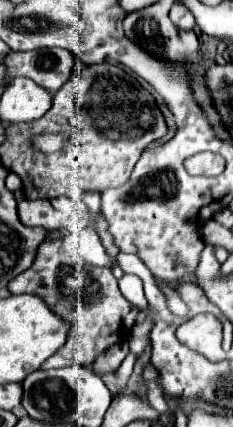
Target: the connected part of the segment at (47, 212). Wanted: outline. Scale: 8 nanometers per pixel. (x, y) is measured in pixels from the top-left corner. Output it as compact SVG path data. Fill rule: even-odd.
M21 199L17 203L19 219L27 227L43 227L43 229L55 229L57 227L57 215L47 199Z

